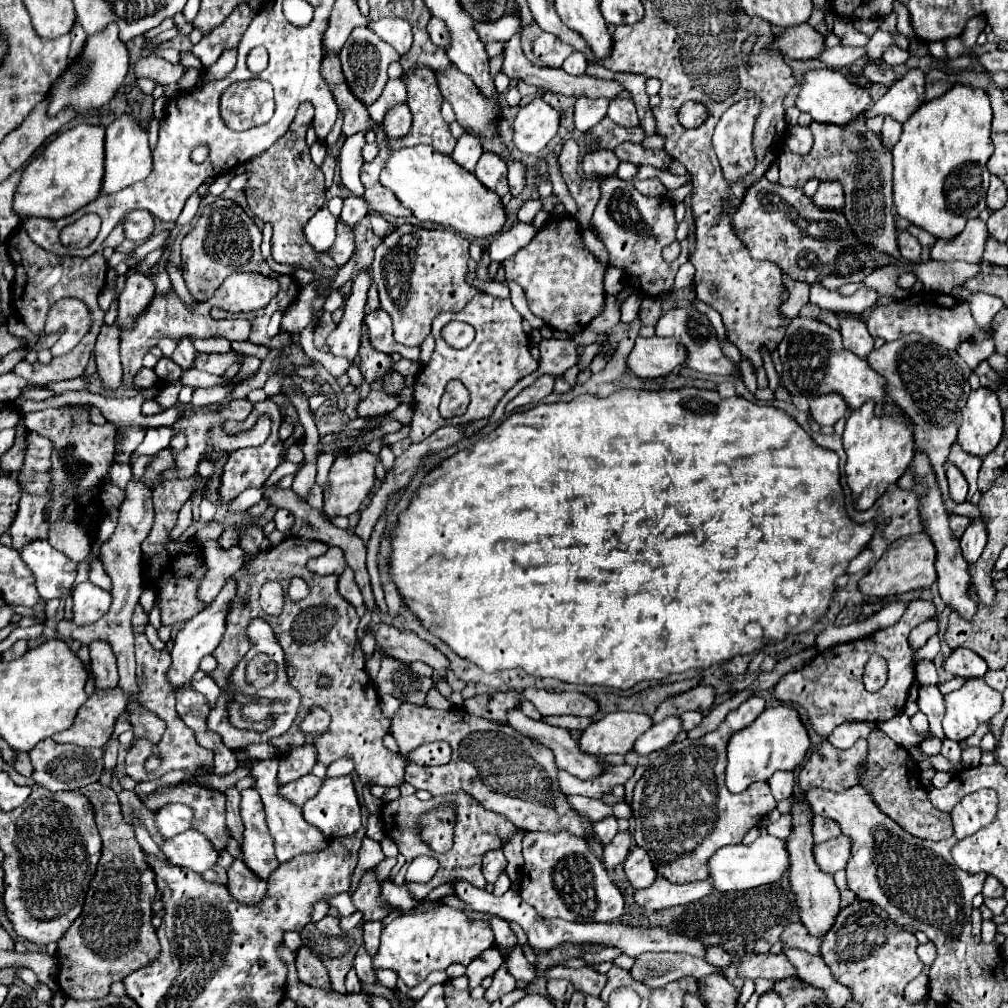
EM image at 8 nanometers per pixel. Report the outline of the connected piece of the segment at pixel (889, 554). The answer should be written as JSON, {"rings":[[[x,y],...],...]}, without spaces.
{"rings":[[[926,533],[902,537],[894,541],[894,545],[890,545],[890,549],[878,559],[878,563],[858,581],[858,589],[866,597],[888,597],[930,587],[938,577],[934,561],[936,561],[936,549]]]}

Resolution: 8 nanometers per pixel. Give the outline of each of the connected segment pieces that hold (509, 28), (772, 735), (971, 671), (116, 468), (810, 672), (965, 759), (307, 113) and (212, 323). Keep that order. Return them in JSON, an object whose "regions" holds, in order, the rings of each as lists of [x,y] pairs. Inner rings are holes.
{"regions":[[[[506,15],[496,23],[476,23],[474,29],[482,43],[508,41],[518,31],[518,19],[514,19],[512,15]]],[[[772,707],[762,711],[756,721],[734,733],[728,741],[728,765],[726,765],[726,787],[730,793],[742,793],[754,781],[768,781],[774,771],[792,771],[798,767],[810,747],[808,733],[790,707]]],[[[968,649],[952,651],[952,655],[944,661],[944,667],[952,675],[960,675],[964,679],[984,677],[984,673],[988,671],[986,661],[982,657],[978,657],[974,651],[968,651]]],[[[114,463],[108,472],[107,480],[112,485],[125,490],[131,477],[132,471],[128,464]]],[[[912,601],[906,607],[900,621],[894,623],[892,627],[874,631],[872,635],[856,639],[856,641],[848,641],[842,645],[834,645],[830,649],[824,649],[802,669],[786,673],[774,687],[776,699],[782,703],[796,703],[804,707],[812,729],[820,737],[830,735],[834,727],[846,721],[882,723],[892,719],[894,715],[902,713],[906,697],[908,697],[908,687],[914,681],[914,667],[912,667],[914,653],[908,645],[908,635],[916,625],[934,617],[936,617],[936,607],[932,603]],[[872,653],[878,653],[888,663],[888,683],[878,693],[868,693],[862,683],[864,665]]],[[[969,747],[962,751],[961,763],[965,769],[977,767],[980,764],[981,751],[979,747]]],[[[302,103],[296,111],[296,117],[290,125],[290,131],[286,137],[282,137],[278,143],[274,143],[268,153],[262,153],[262,157],[254,157],[254,161],[246,163],[246,173],[250,175],[246,185],[246,201],[250,211],[260,217],[264,223],[272,223],[274,237],[272,237],[272,255],[278,263],[284,265],[296,265],[302,269],[316,271],[318,277],[318,295],[326,297],[326,289],[330,287],[330,281],[336,277],[338,269],[326,267],[318,261],[318,253],[308,245],[304,237],[304,225],[310,221],[310,217],[322,209],[326,197],[326,185],[324,185],[324,173],[320,167],[316,167],[310,159],[310,149],[306,145],[306,131],[314,119],[314,107],[310,103]]],[[[170,289],[166,295],[158,293],[150,301],[144,313],[140,313],[134,321],[134,327],[120,331],[120,355],[122,355],[122,367],[124,367],[124,383],[128,387],[132,385],[134,375],[142,367],[142,357],[148,353],[148,349],[158,345],[158,339],[170,337],[174,341],[180,341],[184,337],[188,339],[208,339],[208,337],[224,337],[228,341],[246,341],[250,335],[250,321],[246,319],[212,319],[210,317],[210,305],[206,301],[196,301],[194,305],[186,305],[174,289]]]]}

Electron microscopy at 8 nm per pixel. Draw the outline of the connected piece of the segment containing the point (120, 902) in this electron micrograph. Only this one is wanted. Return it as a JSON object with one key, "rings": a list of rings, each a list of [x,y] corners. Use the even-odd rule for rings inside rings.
{"rings":[[[102,783],[86,785],[84,789],[76,789],[90,799],[94,807],[94,821],[98,833],[102,837],[102,857],[98,863],[98,871],[90,883],[86,893],[86,903],[80,917],[70,925],[64,937],[58,941],[58,985],[66,997],[72,999],[102,999],[108,995],[114,977],[122,979],[126,973],[140,969],[142,965],[154,961],[158,957],[158,937],[156,929],[152,927],[152,903],[156,899],[156,885],[154,885],[154,871],[146,865],[144,851],[134,837],[132,825],[124,823],[120,813],[120,803],[116,793]]]}

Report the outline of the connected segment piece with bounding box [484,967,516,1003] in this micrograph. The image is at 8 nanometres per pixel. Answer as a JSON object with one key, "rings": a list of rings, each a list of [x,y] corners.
{"rings":[[[500,967],[500,969],[494,973],[492,985],[486,989],[484,999],[486,999],[488,1003],[494,1003],[500,995],[510,993],[510,991],[514,991],[514,989],[516,989],[516,979],[506,971],[506,967]]]}

